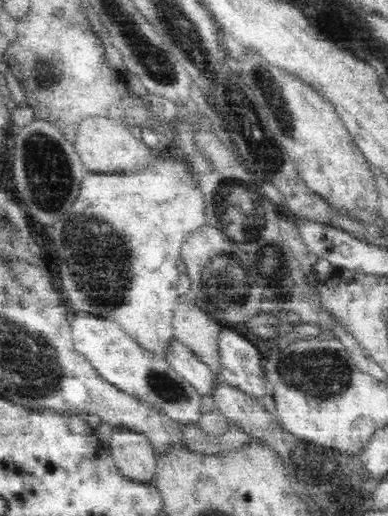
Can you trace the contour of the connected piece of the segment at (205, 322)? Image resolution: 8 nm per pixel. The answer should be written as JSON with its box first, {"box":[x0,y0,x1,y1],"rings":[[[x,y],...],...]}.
{"box":[173,292,219,374],"rings":[[[184,292],[181,301],[175,306],[173,326],[177,341],[208,363],[217,374],[219,324],[192,303]]]}

